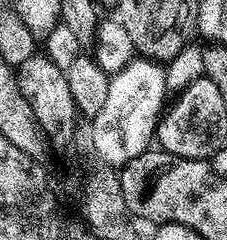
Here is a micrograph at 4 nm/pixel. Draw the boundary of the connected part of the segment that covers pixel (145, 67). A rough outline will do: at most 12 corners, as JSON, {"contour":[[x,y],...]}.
{"contour":[[131,59],[92,117],[99,157],[115,166],[151,147],[167,69]]}

